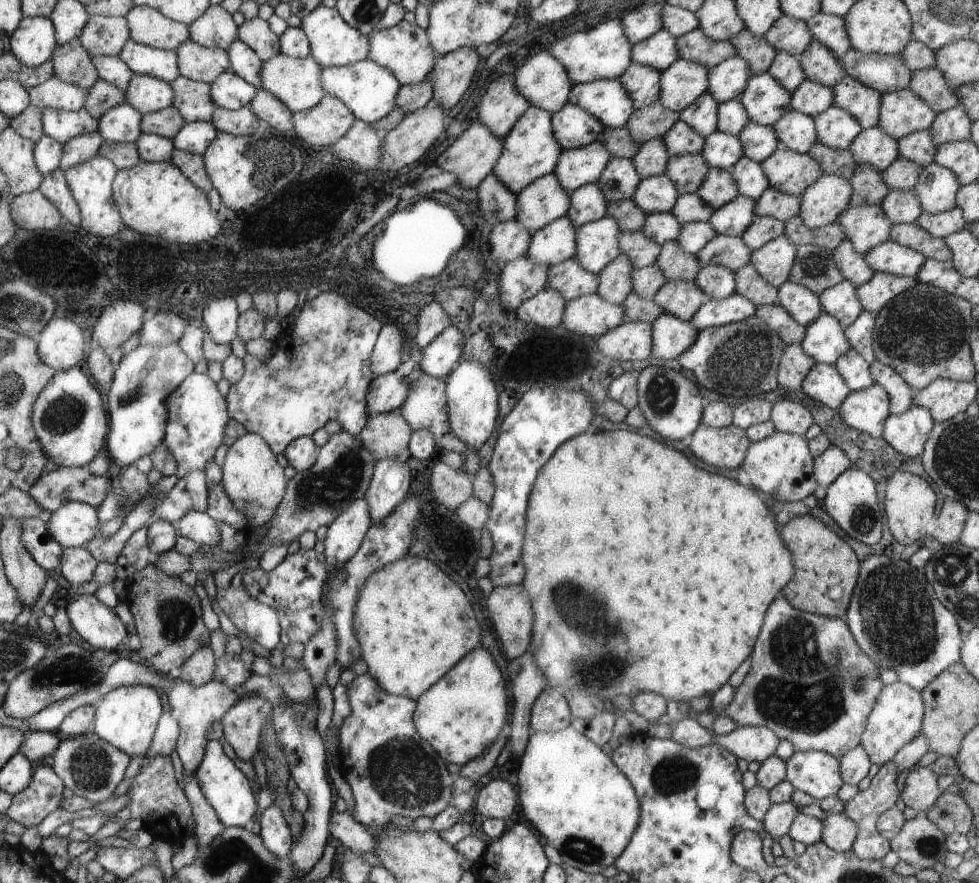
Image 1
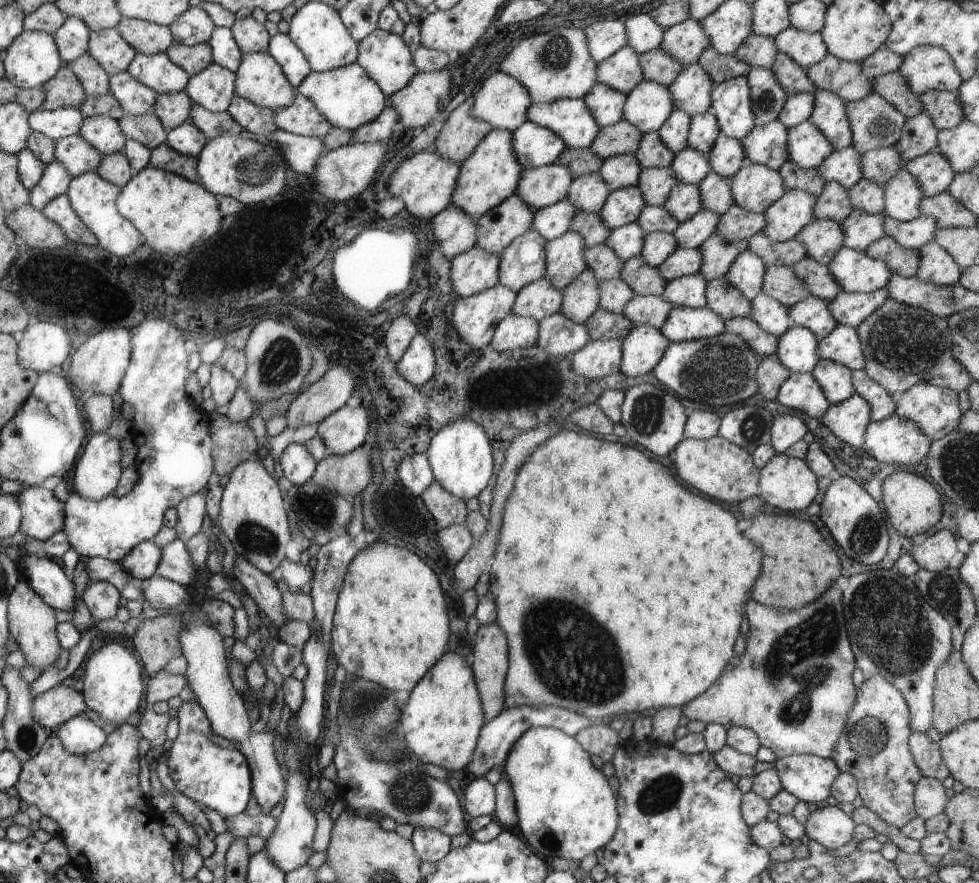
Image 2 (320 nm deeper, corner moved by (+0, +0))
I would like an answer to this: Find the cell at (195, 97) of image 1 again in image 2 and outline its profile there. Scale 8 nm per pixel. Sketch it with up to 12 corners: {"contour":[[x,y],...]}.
{"contour":[[185,90],[161,94],[152,111],[168,132],[190,121]]}

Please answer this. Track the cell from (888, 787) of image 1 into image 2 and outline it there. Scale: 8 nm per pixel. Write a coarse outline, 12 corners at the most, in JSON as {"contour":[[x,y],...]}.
{"contour":[[911,732],[908,746],[924,777],[950,776],[938,743]]}

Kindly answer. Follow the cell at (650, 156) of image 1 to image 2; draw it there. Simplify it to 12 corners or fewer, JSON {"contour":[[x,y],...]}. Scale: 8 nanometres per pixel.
{"contour":[[635,154],[604,160],[599,174],[614,192],[636,187]]}

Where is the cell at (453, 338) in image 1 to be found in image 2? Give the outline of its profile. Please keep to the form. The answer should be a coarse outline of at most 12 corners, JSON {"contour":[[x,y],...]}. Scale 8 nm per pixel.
{"contour":[[422,330],[398,363],[414,386],[434,377],[437,355]]}

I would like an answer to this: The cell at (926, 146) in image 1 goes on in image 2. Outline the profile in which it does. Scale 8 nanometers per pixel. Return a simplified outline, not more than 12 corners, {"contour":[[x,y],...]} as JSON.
{"contour":[[896,146],[862,154],[862,176],[884,187],[904,164]]}

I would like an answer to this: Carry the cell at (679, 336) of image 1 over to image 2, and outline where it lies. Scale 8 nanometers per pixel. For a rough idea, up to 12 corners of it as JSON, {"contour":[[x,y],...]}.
{"contour":[[636,325],[626,338],[621,373],[649,374],[670,340]]}

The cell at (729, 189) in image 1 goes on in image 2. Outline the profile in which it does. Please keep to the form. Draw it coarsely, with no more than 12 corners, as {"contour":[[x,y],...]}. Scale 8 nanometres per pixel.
{"contour":[[678,182],[663,208],[678,222],[702,209],[701,188]]}

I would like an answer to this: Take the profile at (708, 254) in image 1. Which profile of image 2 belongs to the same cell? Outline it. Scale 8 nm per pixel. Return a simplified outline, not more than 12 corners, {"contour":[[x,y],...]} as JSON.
{"contour":[[700,248],[677,250],[658,266],[664,280],[700,272]]}

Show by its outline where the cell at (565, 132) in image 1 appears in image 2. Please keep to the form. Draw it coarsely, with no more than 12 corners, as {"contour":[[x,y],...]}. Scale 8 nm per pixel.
{"contour":[[526,121],[512,148],[526,170],[557,163],[566,144]]}

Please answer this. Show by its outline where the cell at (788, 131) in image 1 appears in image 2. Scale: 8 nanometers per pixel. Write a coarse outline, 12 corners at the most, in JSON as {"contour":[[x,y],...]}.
{"contour":[[756,125],[740,144],[751,162],[779,170],[788,128]]}

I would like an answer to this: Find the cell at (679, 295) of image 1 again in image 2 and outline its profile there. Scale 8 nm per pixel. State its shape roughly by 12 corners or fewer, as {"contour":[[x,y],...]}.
{"contour":[[636,295],[624,308],[634,325],[662,328],[674,304]]}

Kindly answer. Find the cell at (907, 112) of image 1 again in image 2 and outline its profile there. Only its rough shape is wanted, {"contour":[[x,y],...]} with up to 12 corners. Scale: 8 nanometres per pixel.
{"contour":[[875,93],[846,103],[860,154],[895,146],[908,118]]}

